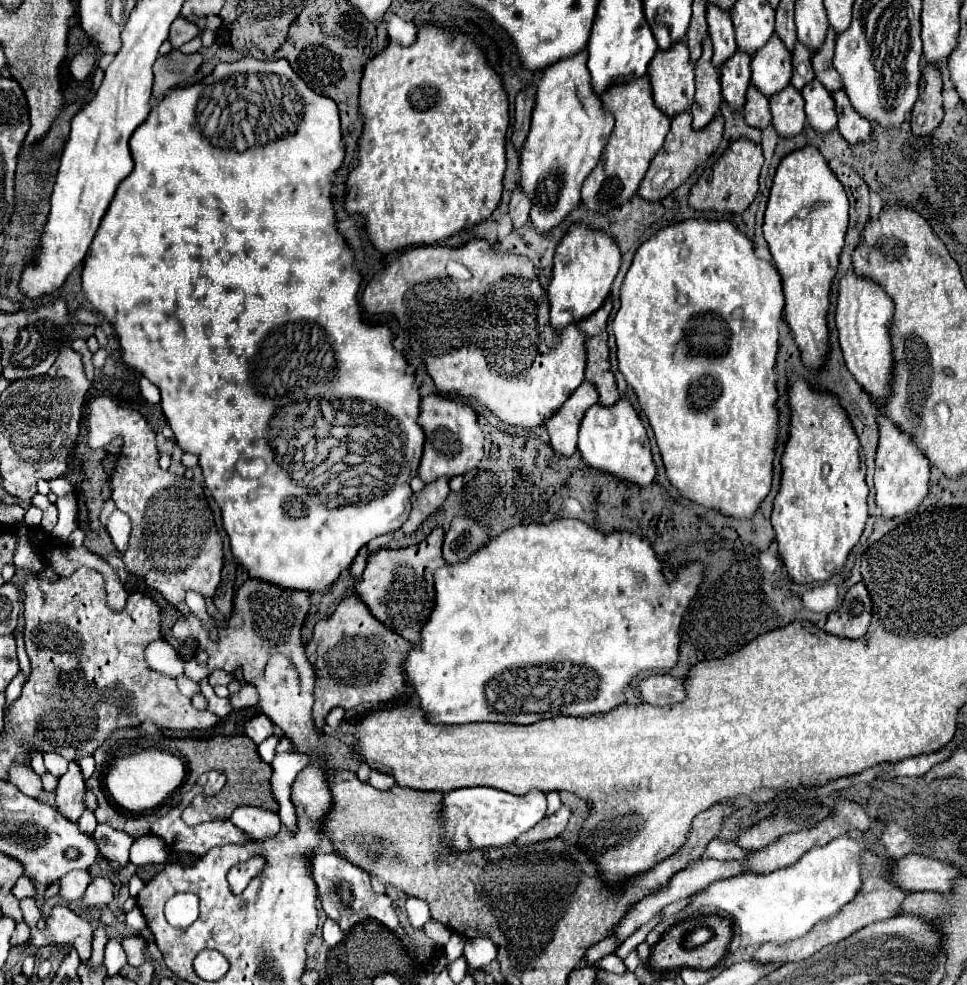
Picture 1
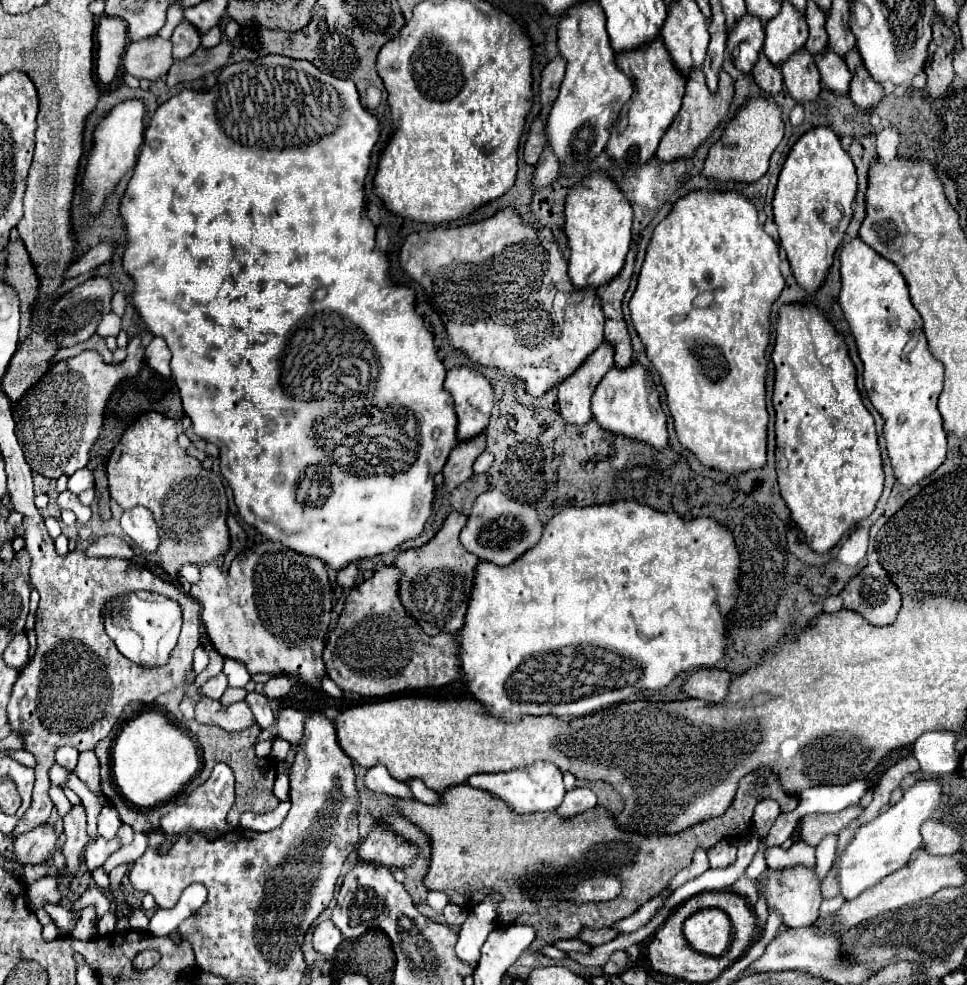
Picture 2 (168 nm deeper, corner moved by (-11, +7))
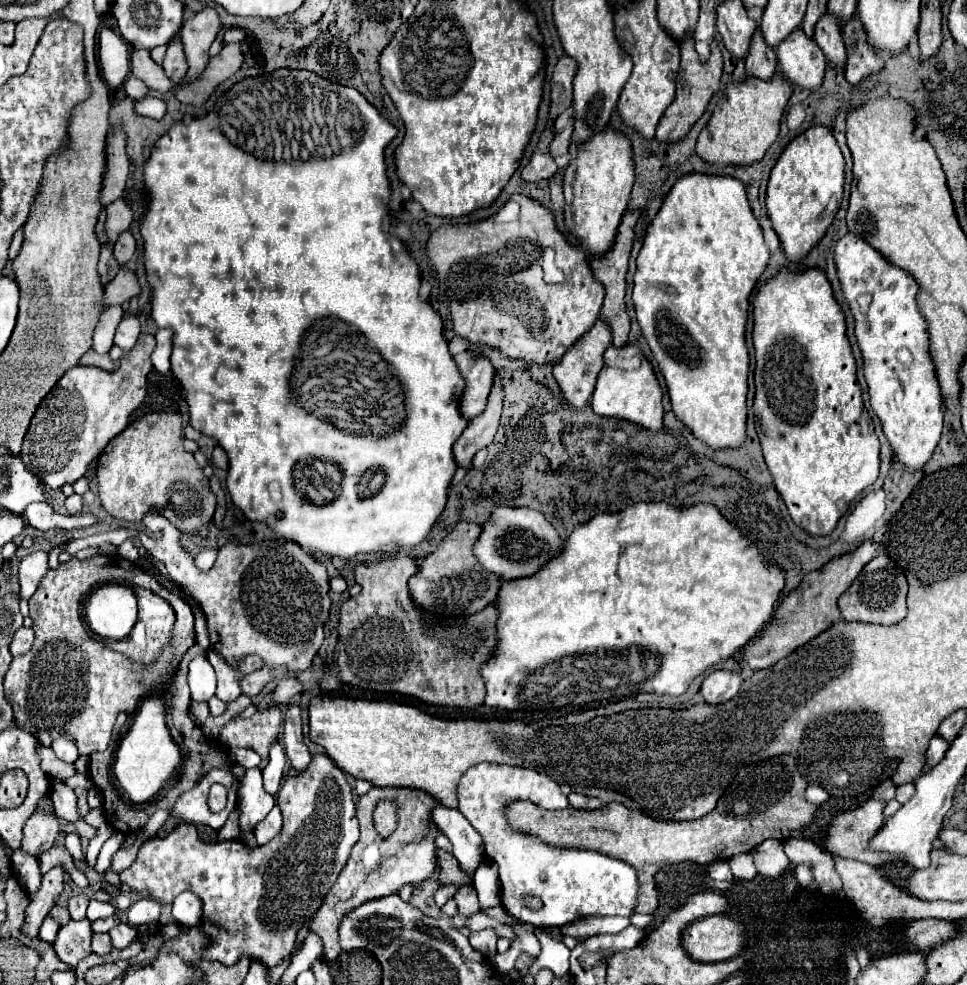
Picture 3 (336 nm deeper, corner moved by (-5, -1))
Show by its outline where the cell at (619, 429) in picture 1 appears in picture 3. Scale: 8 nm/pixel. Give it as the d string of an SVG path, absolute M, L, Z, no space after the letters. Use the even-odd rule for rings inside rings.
M627 344L625 348L609 348L605 352L605 366L599 372L595 392L591 396L591 408L597 412L597 416L605 418L619 418L633 422L645 430L659 432L663 428L663 404L661 404L663 392L655 378L655 372L651 364L645 360L645 356L639 352L637 346Z

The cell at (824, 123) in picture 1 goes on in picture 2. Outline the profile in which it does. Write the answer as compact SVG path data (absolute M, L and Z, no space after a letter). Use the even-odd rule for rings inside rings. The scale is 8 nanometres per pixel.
M827 48L815 56L815 62L821 72L823 86L827 86L829 90L833 90L837 94L847 94L851 72L849 72L845 60L837 52Z

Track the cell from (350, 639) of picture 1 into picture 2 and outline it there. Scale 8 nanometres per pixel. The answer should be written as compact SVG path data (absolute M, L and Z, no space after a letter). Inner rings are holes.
M383 566L345 598L345 608L323 652L327 676L343 690L379 698L407 688L441 688L463 678L457 634L427 636L419 624L413 624L399 600L401 578L399 568Z

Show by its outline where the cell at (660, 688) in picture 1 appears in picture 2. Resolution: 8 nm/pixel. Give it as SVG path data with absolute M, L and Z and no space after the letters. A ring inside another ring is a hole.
M703 668L693 672L683 684L683 692L691 698L699 698L705 702L721 702L729 694L729 684L735 676L727 670Z

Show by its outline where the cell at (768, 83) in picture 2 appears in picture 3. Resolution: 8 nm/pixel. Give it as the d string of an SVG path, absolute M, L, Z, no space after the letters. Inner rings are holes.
M759 30L753 36L749 54L745 58L745 72L747 72L747 76L761 78L761 80L771 80L771 76L775 76L775 72L777 72L775 50L765 44Z

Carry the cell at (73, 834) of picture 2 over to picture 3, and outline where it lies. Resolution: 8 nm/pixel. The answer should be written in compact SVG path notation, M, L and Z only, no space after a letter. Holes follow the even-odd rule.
M63 866L51 868L43 876L39 890L29 896L31 902L29 902L27 910L25 910L25 926L23 926L25 934L37 936L41 922L45 920L45 916L49 914L49 910L59 902L63 890L65 890L63 876L65 876L65 868Z

